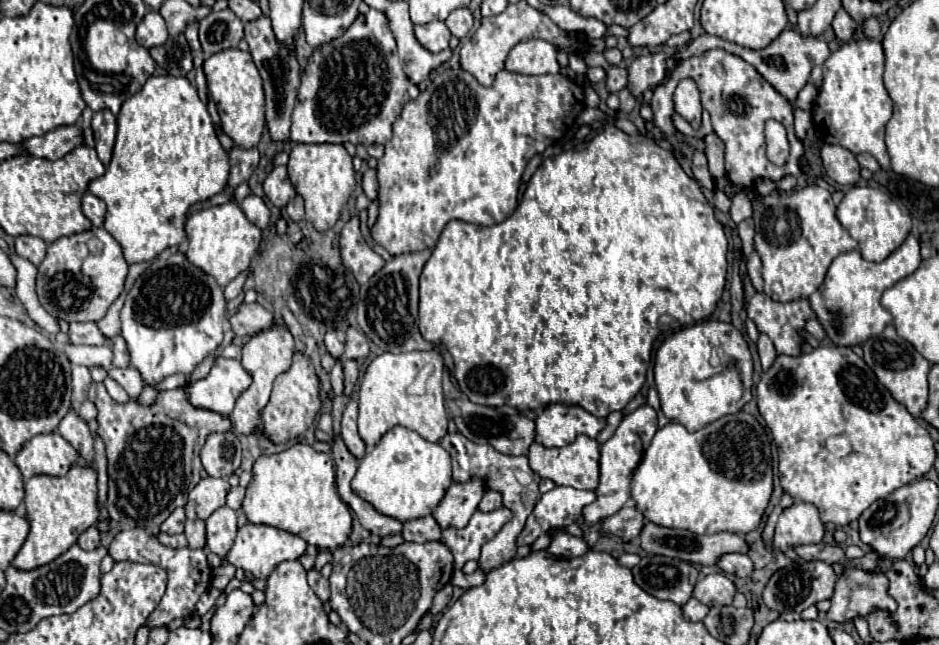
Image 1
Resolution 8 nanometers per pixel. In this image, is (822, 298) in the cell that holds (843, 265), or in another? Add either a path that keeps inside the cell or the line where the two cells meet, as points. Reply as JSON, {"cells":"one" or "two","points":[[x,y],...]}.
{"cells":"one","points":[[842,286]]}

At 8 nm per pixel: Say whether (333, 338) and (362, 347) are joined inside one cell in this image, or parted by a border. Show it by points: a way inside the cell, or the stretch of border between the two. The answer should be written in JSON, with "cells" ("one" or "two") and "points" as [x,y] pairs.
{"cells":"two","points":[[339,360],[339,357],[341,357],[341,355],[343,354],[345,348],[345,331]]}

